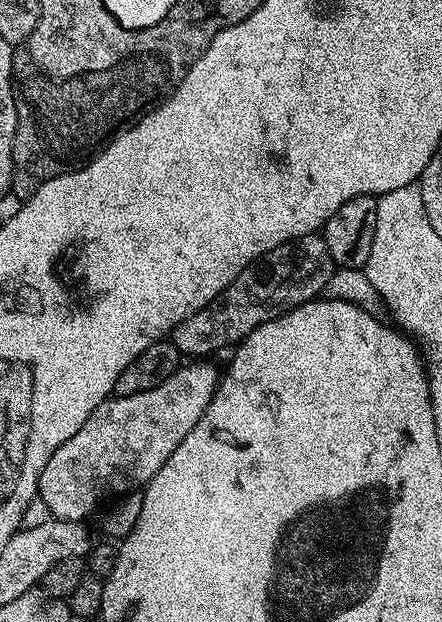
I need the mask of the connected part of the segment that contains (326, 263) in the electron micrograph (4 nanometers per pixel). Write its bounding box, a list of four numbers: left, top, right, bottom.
[172,234,336,357]

